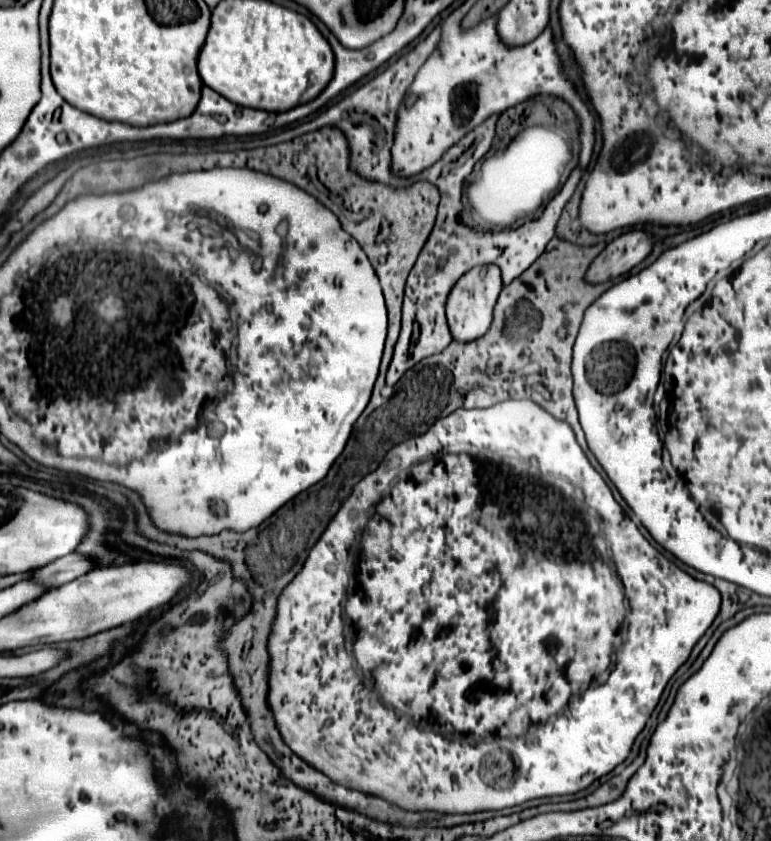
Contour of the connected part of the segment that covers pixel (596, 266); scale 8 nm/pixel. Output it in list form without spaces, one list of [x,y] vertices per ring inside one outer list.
[[[631,230],[615,238],[605,250],[591,262],[587,270],[587,282],[599,284],[617,278],[637,266],[651,252],[651,236],[647,232]]]

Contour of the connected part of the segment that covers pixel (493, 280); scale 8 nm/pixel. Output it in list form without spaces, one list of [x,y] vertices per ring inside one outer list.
[[[477,266],[471,268],[467,274],[463,274],[463,278],[459,278],[459,282],[451,288],[451,294],[447,296],[445,306],[447,324],[453,340],[471,342],[475,338],[481,338],[489,330],[493,320],[493,306],[497,302],[501,288],[503,288],[501,272],[497,266]]]

